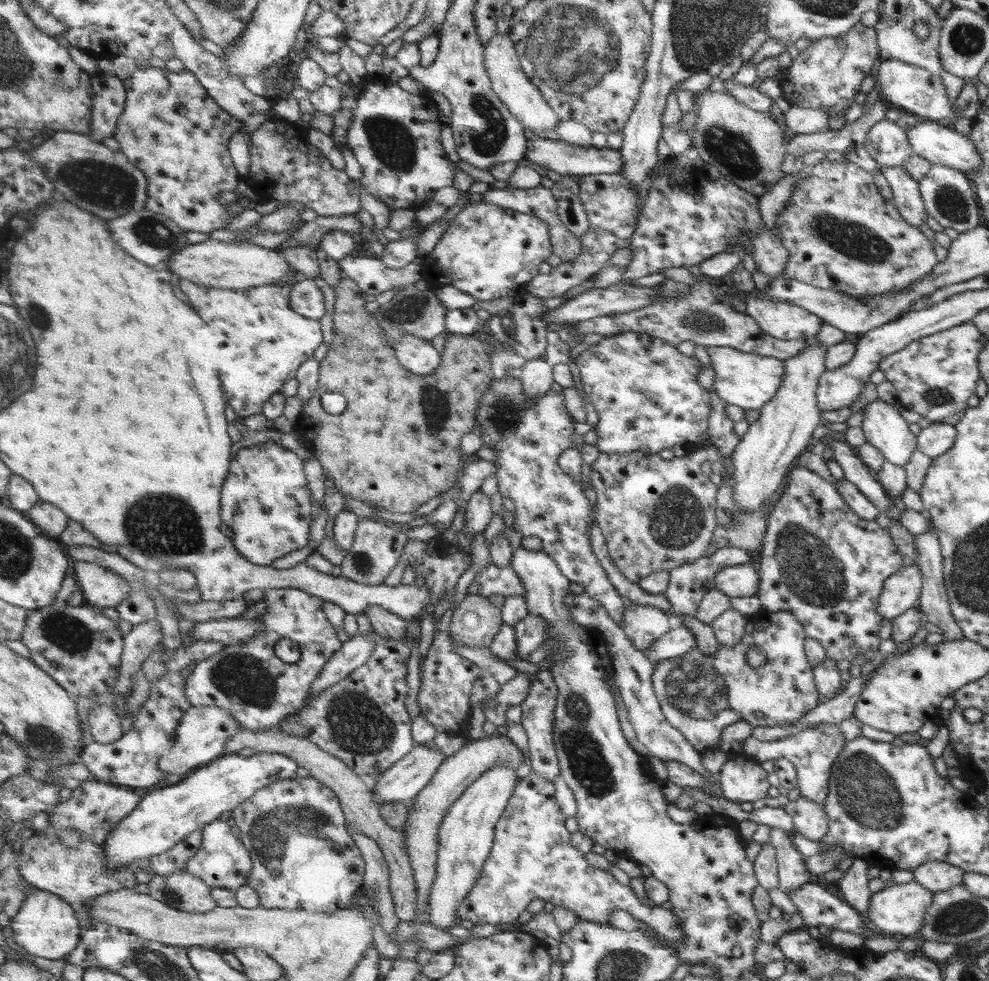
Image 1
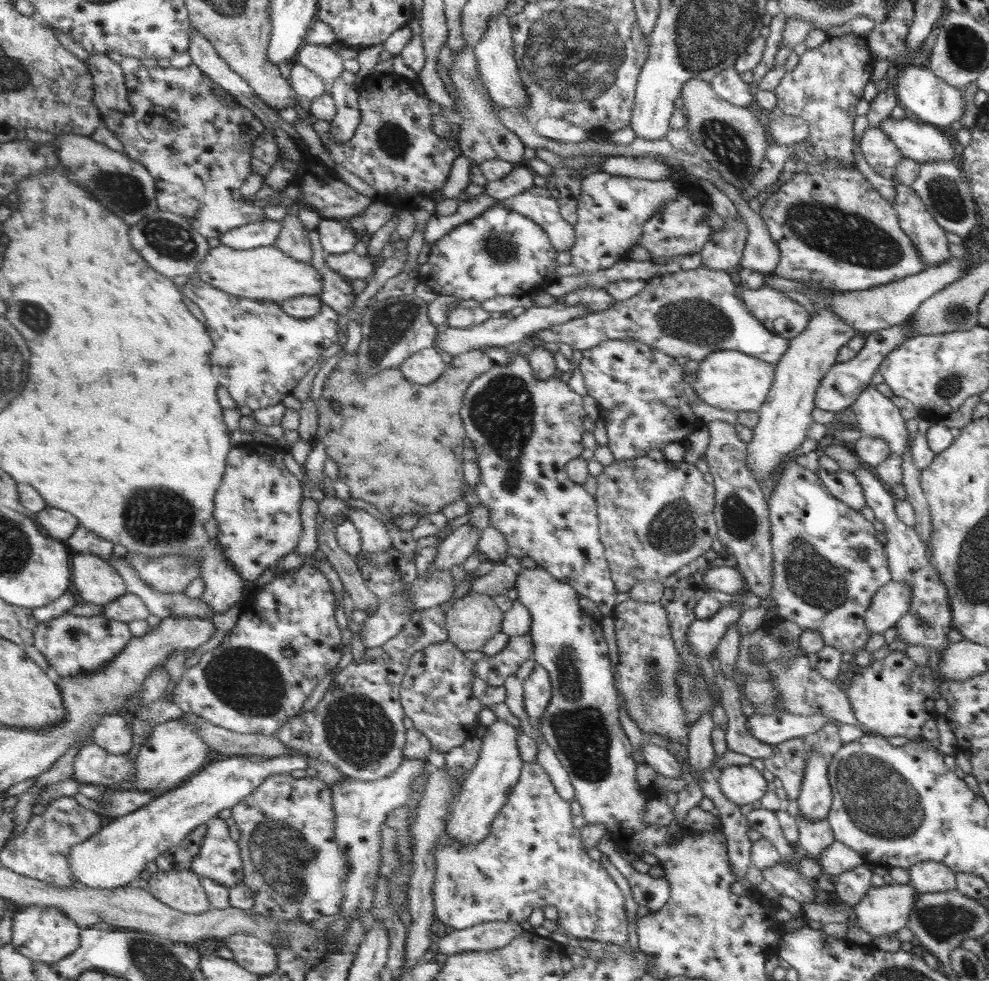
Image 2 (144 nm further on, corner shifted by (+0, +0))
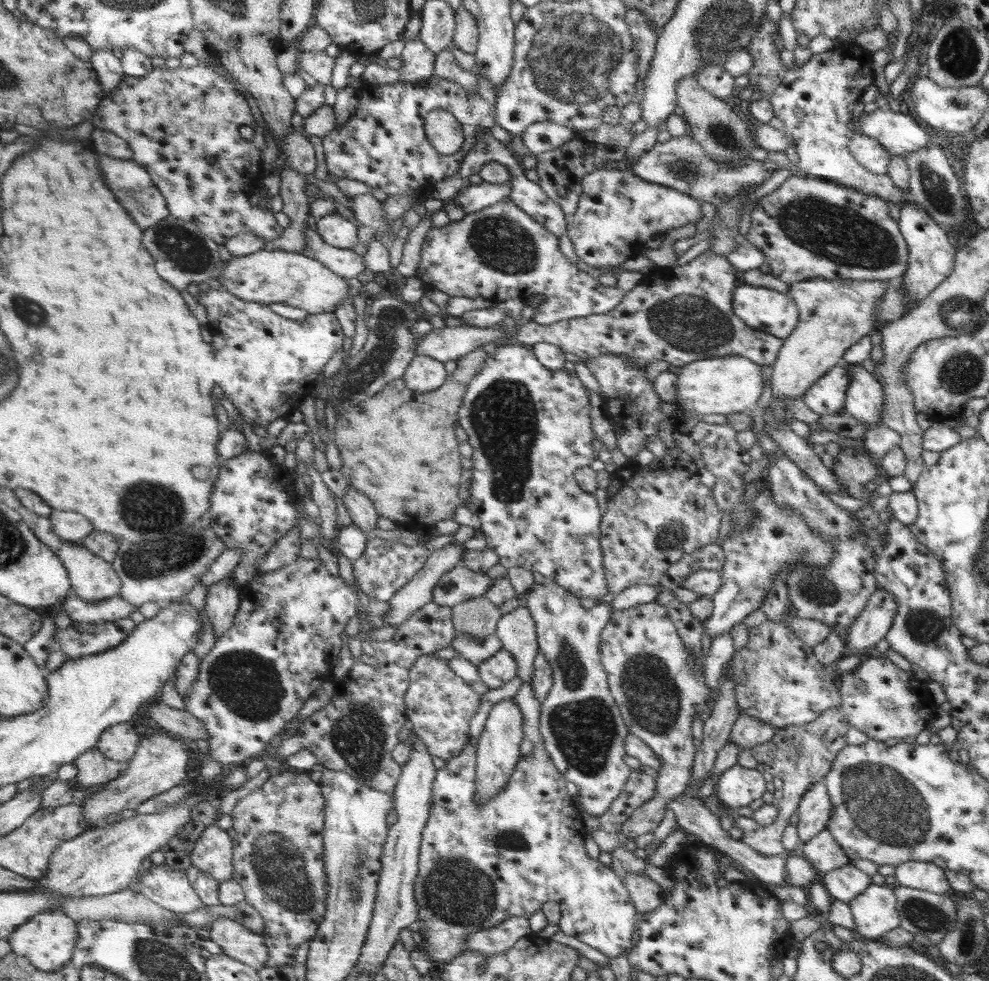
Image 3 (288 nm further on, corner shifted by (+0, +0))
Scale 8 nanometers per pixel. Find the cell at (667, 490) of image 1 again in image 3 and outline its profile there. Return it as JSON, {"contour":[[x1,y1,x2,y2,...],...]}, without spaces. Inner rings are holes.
{"contour":[[677,456,655,460,649,466,639,464,625,464,611,474,609,486,605,488,607,502,605,502,605,518,601,522,601,548,605,554,605,568,607,568,607,582,611,594,623,594,625,588,645,584,657,586,659,580,665,576,669,566,679,564,679,560,703,546,717,542,717,532,721,528,721,510,717,508,711,488,699,484,697,474,689,474,687,468,681,466]]}

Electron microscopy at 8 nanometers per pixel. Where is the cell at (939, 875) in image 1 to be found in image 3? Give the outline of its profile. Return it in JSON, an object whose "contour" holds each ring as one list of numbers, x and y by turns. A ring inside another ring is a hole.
{"contour":[[903,862,895,868,895,880,899,886,907,886,913,890,927,890,935,894,957,896,951,888,945,870,929,864,929,862]]}

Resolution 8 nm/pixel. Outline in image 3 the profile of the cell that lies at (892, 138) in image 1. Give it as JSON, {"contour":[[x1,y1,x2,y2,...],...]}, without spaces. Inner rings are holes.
{"contour":[[853,134,849,140,849,152,869,172,877,176,887,176,891,154,875,138,867,134]]}

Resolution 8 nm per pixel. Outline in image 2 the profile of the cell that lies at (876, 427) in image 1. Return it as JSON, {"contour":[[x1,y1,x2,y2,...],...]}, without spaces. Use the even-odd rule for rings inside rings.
{"contour":[[871,386,865,388,849,408,855,414,857,430,863,432,863,436,883,440,891,456,903,458,911,442,905,430,907,420,899,416,899,410,891,404,889,398,885,398]]}

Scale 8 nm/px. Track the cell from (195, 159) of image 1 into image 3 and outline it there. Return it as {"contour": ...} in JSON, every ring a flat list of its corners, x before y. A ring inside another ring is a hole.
{"contour":[[163,66,153,68,153,72,145,78,127,76,125,82,121,82,121,90,105,98,101,110,97,110,97,122,93,122,93,128,105,128,125,138,135,152,133,160,149,170,149,174,153,176,153,184,157,184,157,188,161,188,161,194,165,194,171,216,195,222,219,246,225,246,239,234,251,232,257,236,265,236,269,242,283,236,285,228,279,226,273,212,269,212,269,206,267,210,263,210,259,206,251,206,249,200,249,196,257,192,263,182,271,182,265,168,261,168,261,156,267,148,263,122,255,112,255,106,249,104,247,94,235,90,233,84,221,78,221,74,215,74,209,66,179,66,175,70],[245,124,253,126,255,130,255,138,251,142,243,140,243,136,239,134,239,126]]}

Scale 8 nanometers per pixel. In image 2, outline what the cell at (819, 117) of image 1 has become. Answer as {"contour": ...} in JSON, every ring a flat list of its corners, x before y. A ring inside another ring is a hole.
{"contour":[[771,116,767,122,767,134,773,144,791,144,809,138,809,126,803,118,795,116]]}

